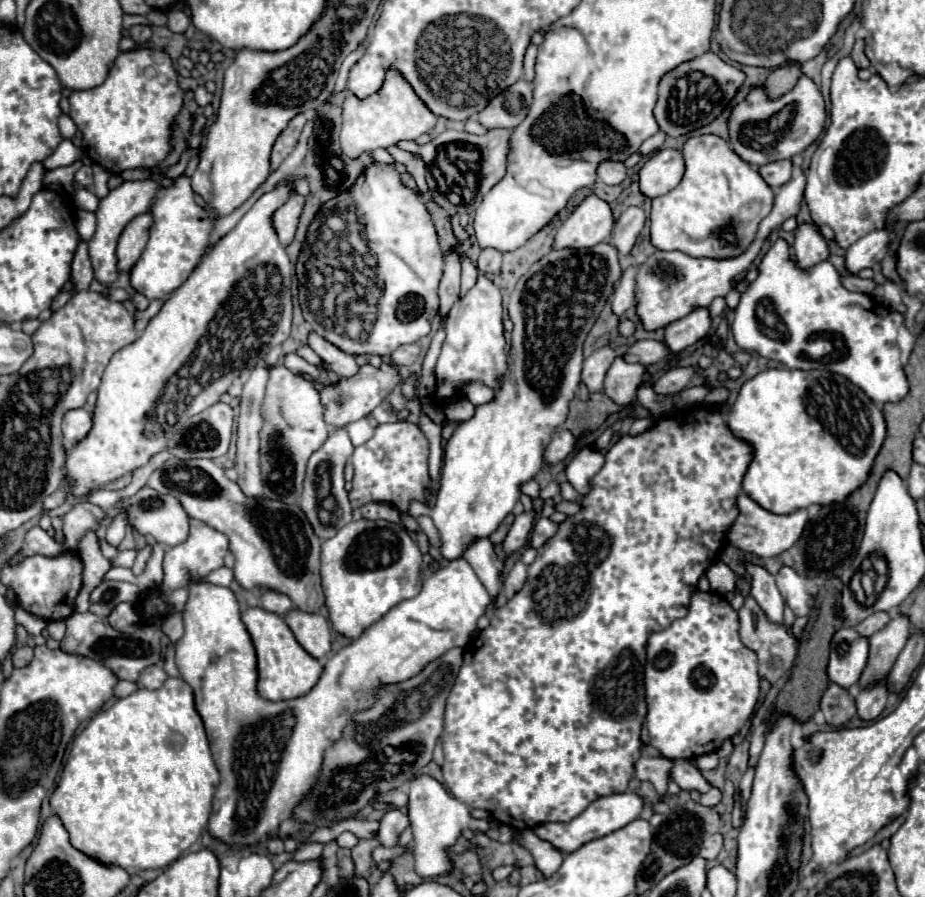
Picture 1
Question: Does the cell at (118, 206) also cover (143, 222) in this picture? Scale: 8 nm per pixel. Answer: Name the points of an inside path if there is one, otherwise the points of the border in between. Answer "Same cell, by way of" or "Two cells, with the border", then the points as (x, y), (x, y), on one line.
Two cells, with the border (121, 272), (118, 269), (118, 239), (121, 237), (126, 225), (133, 221), (134, 217), (148, 212)

